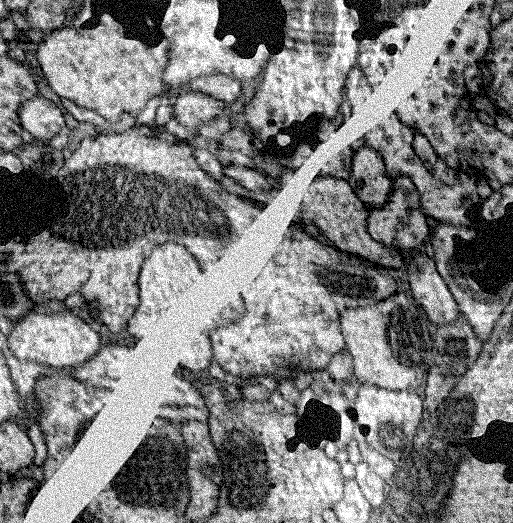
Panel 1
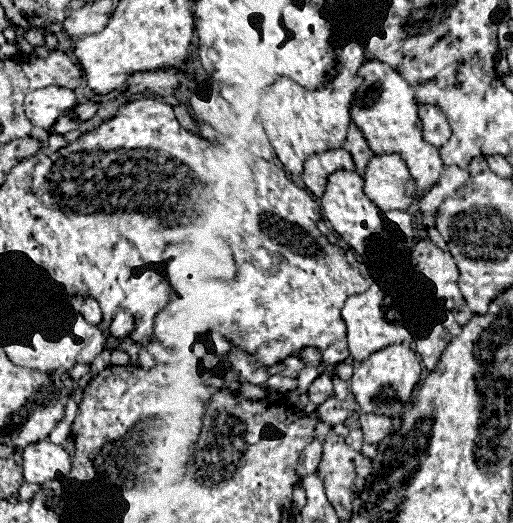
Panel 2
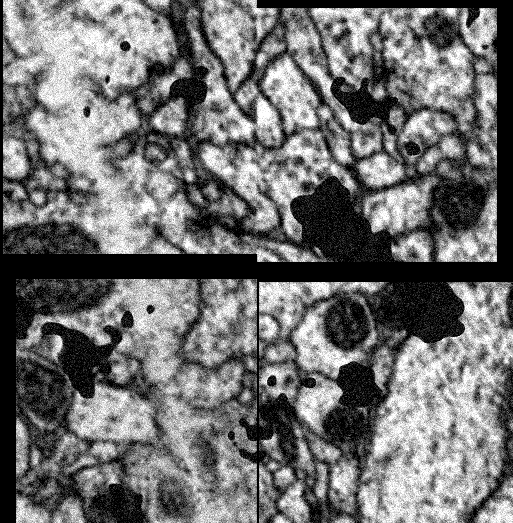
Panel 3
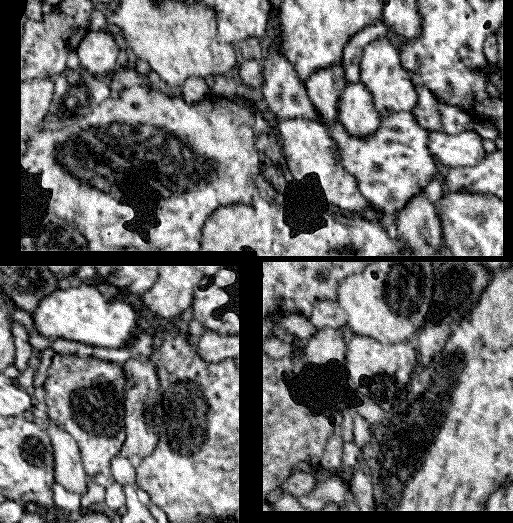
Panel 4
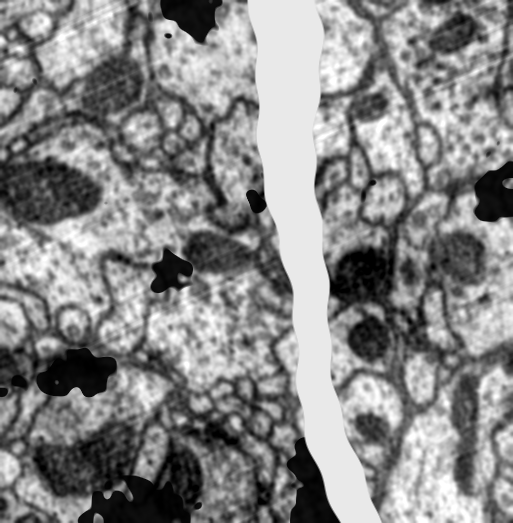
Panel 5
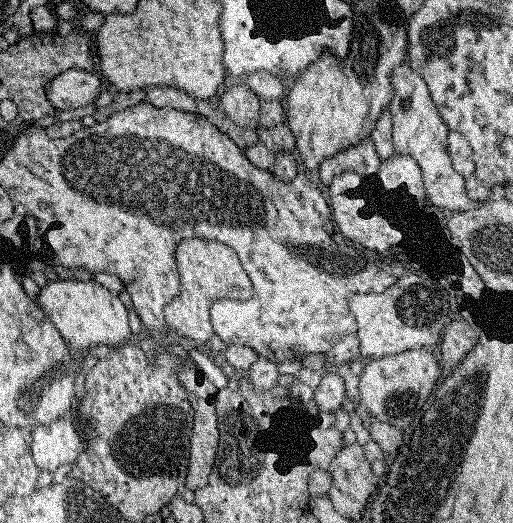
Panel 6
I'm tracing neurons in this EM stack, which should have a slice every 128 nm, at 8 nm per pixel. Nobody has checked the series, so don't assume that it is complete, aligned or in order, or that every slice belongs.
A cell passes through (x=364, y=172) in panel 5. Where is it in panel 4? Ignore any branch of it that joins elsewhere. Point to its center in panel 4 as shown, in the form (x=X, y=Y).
(x=352, y=54)

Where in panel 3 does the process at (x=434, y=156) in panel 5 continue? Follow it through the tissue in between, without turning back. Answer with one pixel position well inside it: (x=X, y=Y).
(x=339, y=140)

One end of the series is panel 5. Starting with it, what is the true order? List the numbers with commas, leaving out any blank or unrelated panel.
5, 2, 6, 1, 4, 3

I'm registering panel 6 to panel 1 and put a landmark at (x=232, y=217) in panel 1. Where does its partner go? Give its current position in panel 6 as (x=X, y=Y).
(x=282, y=221)

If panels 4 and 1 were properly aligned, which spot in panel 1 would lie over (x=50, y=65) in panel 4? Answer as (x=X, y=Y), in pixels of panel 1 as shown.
(x=3, y=137)

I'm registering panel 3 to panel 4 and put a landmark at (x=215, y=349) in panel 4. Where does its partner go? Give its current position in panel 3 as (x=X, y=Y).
(x=207, y=397)

